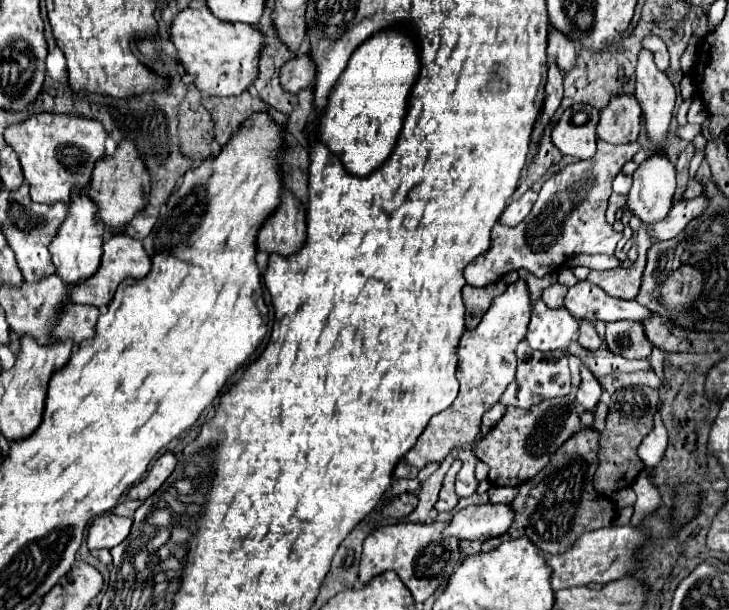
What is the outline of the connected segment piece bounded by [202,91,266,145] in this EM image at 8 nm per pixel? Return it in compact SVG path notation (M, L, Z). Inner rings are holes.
M248 91L238 97L204 97L204 107L214 117L214 139L220 145L226 145L230 141L230 135L236 133L240 123L248 119L256 111L266 111L264 103L256 97L252 97Z

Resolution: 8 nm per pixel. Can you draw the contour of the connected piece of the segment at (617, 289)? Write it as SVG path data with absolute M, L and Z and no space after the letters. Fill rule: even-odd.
M640 223L638 229L638 259L628 269L608 269L608 271L590 271L588 281L604 289L608 295L618 299L634 299L642 285L642 273L646 265L646 251L652 247L652 235L648 235L648 223Z

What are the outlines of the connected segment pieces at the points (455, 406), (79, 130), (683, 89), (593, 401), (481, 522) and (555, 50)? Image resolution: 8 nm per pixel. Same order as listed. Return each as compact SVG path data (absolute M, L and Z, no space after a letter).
M518 279L516 283L508 285L508 289L500 297L492 301L490 309L486 311L476 329L464 331L458 345L458 369L456 369L460 393L448 409L430 419L428 427L424 429L412 451L408 451L408 455L404 455L404 459L400 459L400 463L396 465L394 477L416 479L418 471L428 463L442 463L448 453L468 447L478 439L484 413L500 401L500 395L506 391L508 383L516 379L516 347L526 335L530 313L532 299L528 283L524 279Z
M34 115L20 125L8 127L6 143L16 151L24 179L30 185L30 197L36 203L70 203L72 191L84 191L90 175L100 159L104 159L104 143L108 133L92 119L76 119L70 115Z
M686 75L680 82L680 93L684 100L693 99L695 94L695 85L691 75Z
M582 367L582 383L580 389L576 393L576 401L582 409L586 411L594 411L596 405L600 403L602 397L602 385L598 383L598 379L588 371L588 367Z
M470 505L458 511L444 527L444 537L458 537L468 541L486 541L504 531L512 523L510 505Z
M550 29L548 35L548 57L554 59L554 63L560 67L564 75L576 67L576 49L572 41L564 39L564 35L554 29Z

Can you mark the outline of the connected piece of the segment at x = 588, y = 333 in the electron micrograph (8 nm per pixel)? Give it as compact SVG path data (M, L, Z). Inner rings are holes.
M580 319L578 323L580 323L580 337L578 337L578 343L580 343L584 349L596 351L596 349L602 345L602 339L598 337L594 323L588 321L588 319Z

